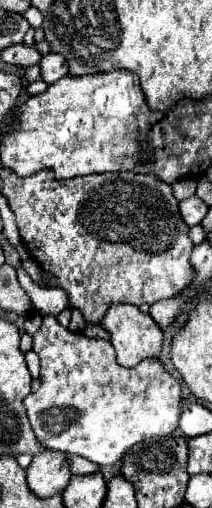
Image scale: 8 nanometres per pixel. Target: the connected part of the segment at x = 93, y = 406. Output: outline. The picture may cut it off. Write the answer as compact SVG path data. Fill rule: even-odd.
M54 315L42 317L42 325L34 335L34 351L42 361L42 385L24 399L24 405L30 425L44 447L86 457L98 465L114 465L134 443L150 437L166 437L176 431L180 419L180 383L166 373L160 361L146 359L132 369L120 367L110 341L88 339L84 333L70 333Z

